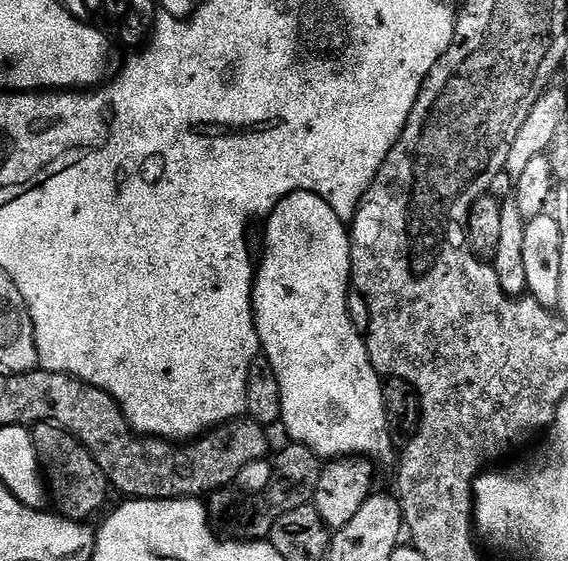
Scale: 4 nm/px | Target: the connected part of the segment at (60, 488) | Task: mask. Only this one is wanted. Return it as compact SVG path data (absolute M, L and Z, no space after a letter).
M38 423L33 426L32 432L38 464L48 482L52 501L54 497L58 504L57 512L69 521L89 522L89 517L101 511L106 496L111 496L112 493L104 471L100 471L96 459L92 459L90 452L67 429L49 423Z

